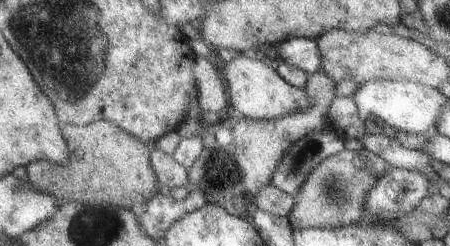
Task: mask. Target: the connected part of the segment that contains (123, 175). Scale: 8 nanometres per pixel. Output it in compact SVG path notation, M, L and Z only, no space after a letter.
M102 119L92 121L88 125L62 125L62 133L66 135L66 141L70 143L70 161L66 167L58 165L28 165L28 181L38 187L44 193L50 193L58 197L64 203L76 203L76 205L116 205L116 207L128 207L128 209L140 209L142 205L148 205L154 201L154 197L160 195L162 183L158 181L158 175L152 167L152 149L148 143L142 141L142 137L136 137L134 133L122 129L118 123Z

